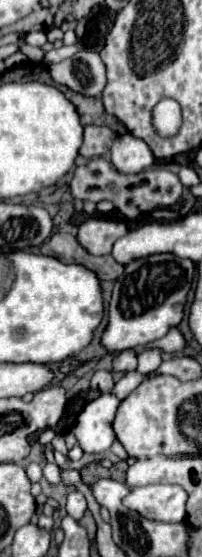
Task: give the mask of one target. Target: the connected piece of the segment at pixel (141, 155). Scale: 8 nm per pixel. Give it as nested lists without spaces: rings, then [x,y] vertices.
[[[130,133],[118,137],[114,141],[110,153],[112,153],[112,163],[118,171],[136,173],[136,171],[142,171],[156,163],[156,157],[148,149],[148,145]]]

